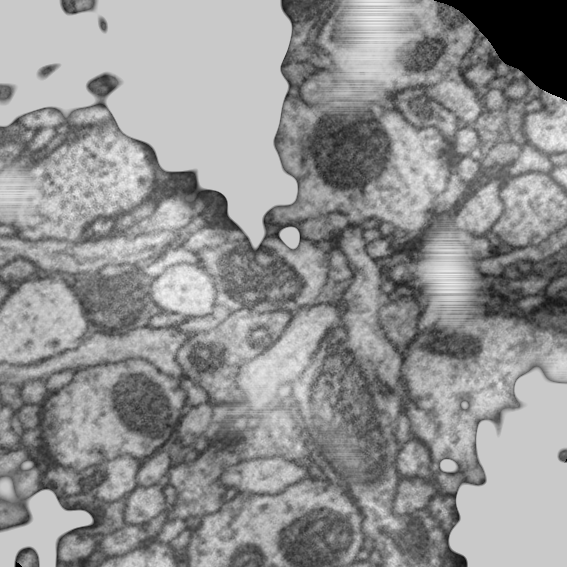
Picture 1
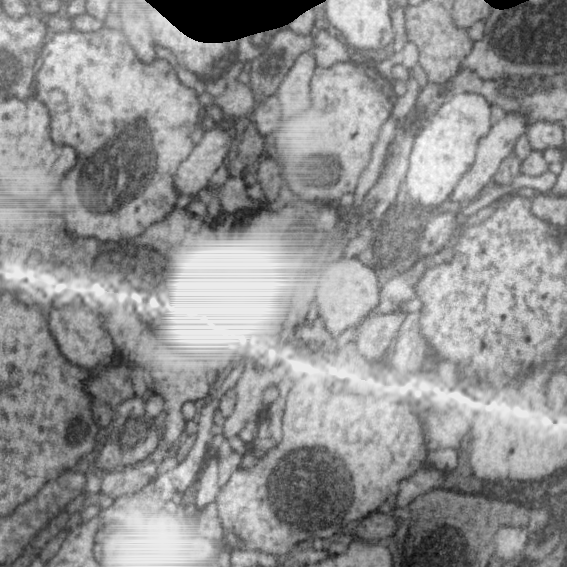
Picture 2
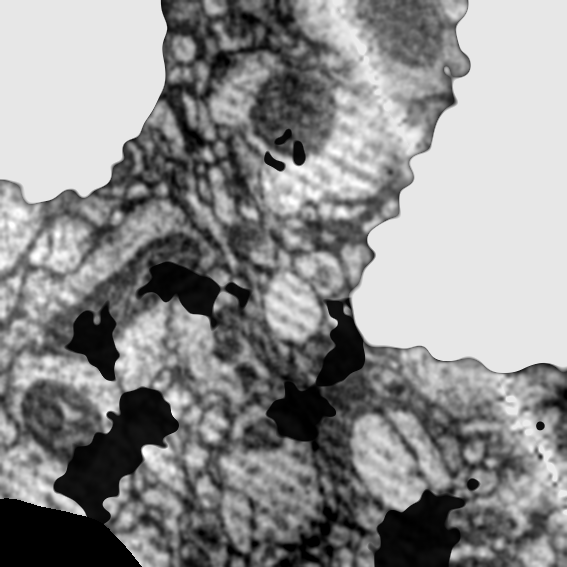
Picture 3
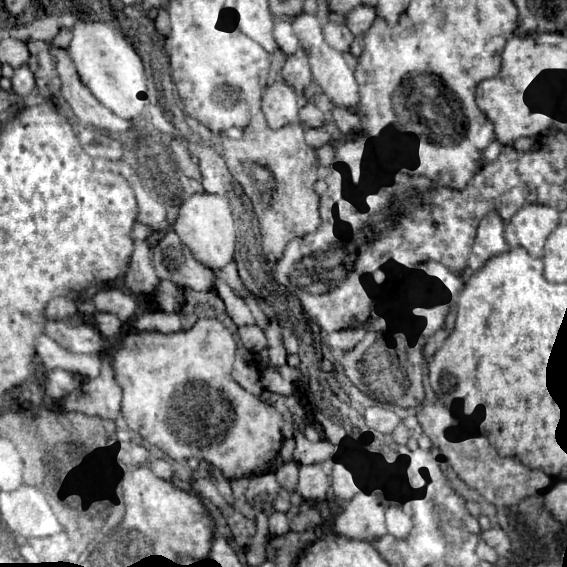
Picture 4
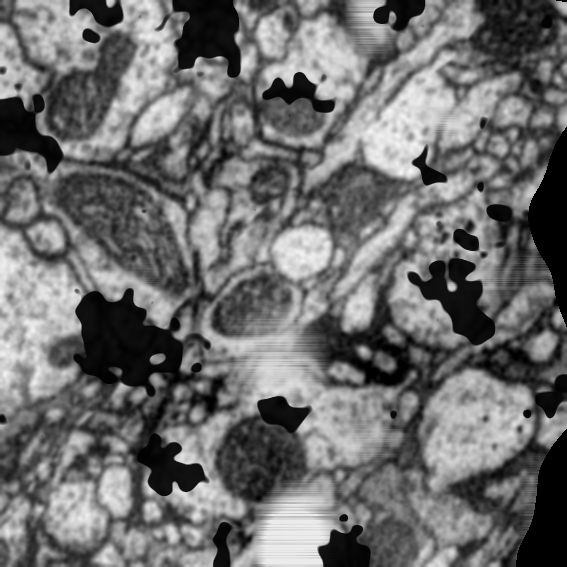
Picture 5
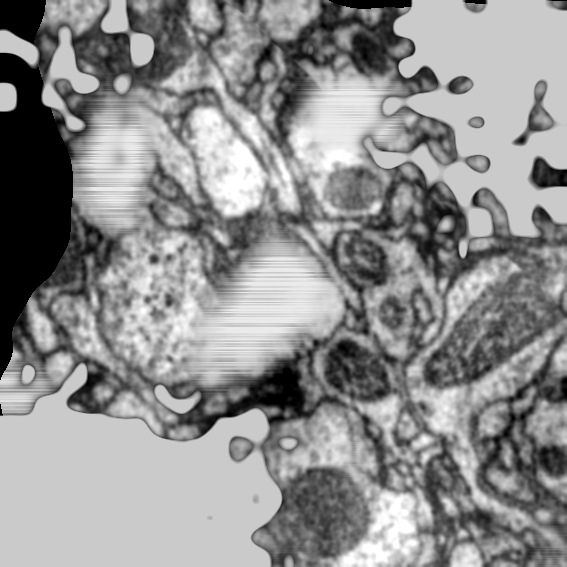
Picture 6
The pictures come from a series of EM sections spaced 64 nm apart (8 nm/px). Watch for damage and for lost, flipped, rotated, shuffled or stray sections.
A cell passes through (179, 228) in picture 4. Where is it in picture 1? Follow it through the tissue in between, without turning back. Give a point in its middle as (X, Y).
(189, 289)

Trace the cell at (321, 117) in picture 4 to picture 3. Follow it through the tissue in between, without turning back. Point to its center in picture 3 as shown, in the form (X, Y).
(191, 414)

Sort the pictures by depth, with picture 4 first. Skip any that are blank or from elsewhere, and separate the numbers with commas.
4, 3, 2, 6, 5, 1

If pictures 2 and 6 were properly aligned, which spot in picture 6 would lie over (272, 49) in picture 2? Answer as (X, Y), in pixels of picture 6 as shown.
(375, 48)

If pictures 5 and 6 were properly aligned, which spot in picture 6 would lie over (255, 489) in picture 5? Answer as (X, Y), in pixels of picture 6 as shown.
(325, 543)

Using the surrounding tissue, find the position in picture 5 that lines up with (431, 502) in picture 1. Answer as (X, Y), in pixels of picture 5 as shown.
(3, 203)

